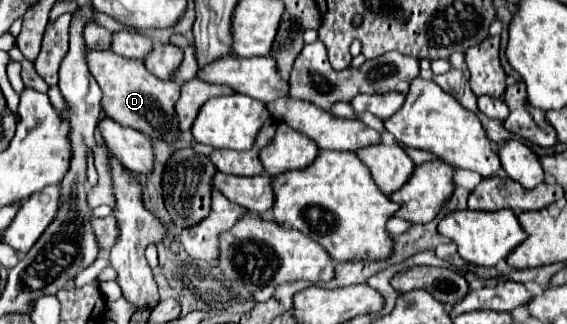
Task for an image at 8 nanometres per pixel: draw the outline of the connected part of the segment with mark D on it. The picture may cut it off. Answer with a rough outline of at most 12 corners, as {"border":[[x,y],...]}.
{"border":[[111,50],[85,60],[101,108],[147,136],[179,136],[177,82]]}

